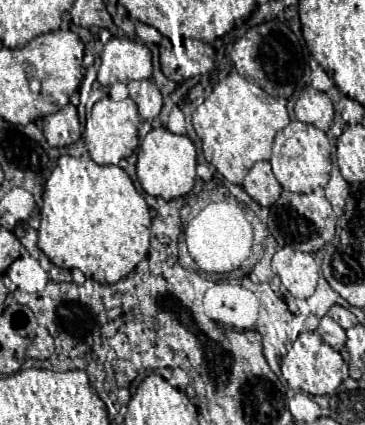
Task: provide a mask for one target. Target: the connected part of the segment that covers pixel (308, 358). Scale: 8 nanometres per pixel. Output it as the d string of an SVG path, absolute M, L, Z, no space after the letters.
M306 331L300 333L298 339L290 345L288 353L282 359L282 377L294 391L302 391L308 395L332 395L342 383L342 357L336 349L326 345L318 333Z

